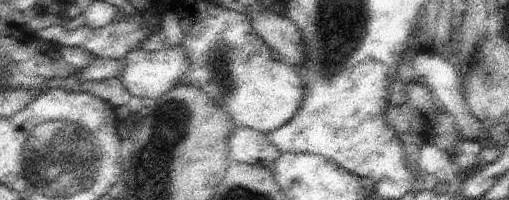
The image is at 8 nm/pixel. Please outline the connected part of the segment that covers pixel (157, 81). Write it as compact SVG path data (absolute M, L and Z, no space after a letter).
M182 47L180 49L170 49L170 51L162 49L162 51L152 51L152 53L144 51L144 49L134 49L124 57L120 81L130 95L136 95L140 99L144 99L144 97L160 99L162 95L170 93L178 85L186 67L188 67L188 57L184 55Z

